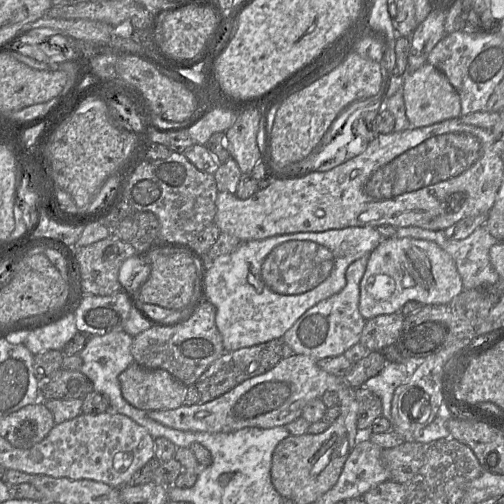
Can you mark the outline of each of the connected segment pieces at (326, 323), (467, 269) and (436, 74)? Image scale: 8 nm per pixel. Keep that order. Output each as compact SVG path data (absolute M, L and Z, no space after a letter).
M368 256L352 262L346 270L346 285L337 294L320 301L308 309L283 335L283 342L294 354L309 356L315 360L343 355L360 342L366 320L359 311L360 282L365 273Z
M484 225L476 228L468 237L462 240L449 240L445 237L443 231L426 230L414 226L397 228L395 237L428 240L436 243L453 258L464 289L500 287L499 276L493 269L489 256L490 248L499 243L500 240L493 237Z
M428 62L425 63L418 70L414 71L413 73L411 73L409 75L396 75L396 76L403 76L403 98L404 98L404 102L405 102L406 116L407 116L408 120L410 121L411 126L413 128L422 128L422 127L426 127L426 126L430 126L430 125L439 123L439 122L443 122L445 120L461 117L461 102L460 102L459 94L455 90L455 88L451 85L451 83L449 82L449 80L447 79L445 74L443 72L441 72L440 70L438 70L433 65L431 65L430 63L428 63Z

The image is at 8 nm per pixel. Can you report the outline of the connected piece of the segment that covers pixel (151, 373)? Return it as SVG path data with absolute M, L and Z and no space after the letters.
M133 362L118 376L122 396L143 411L174 410L183 405L187 386L161 369L150 370Z

